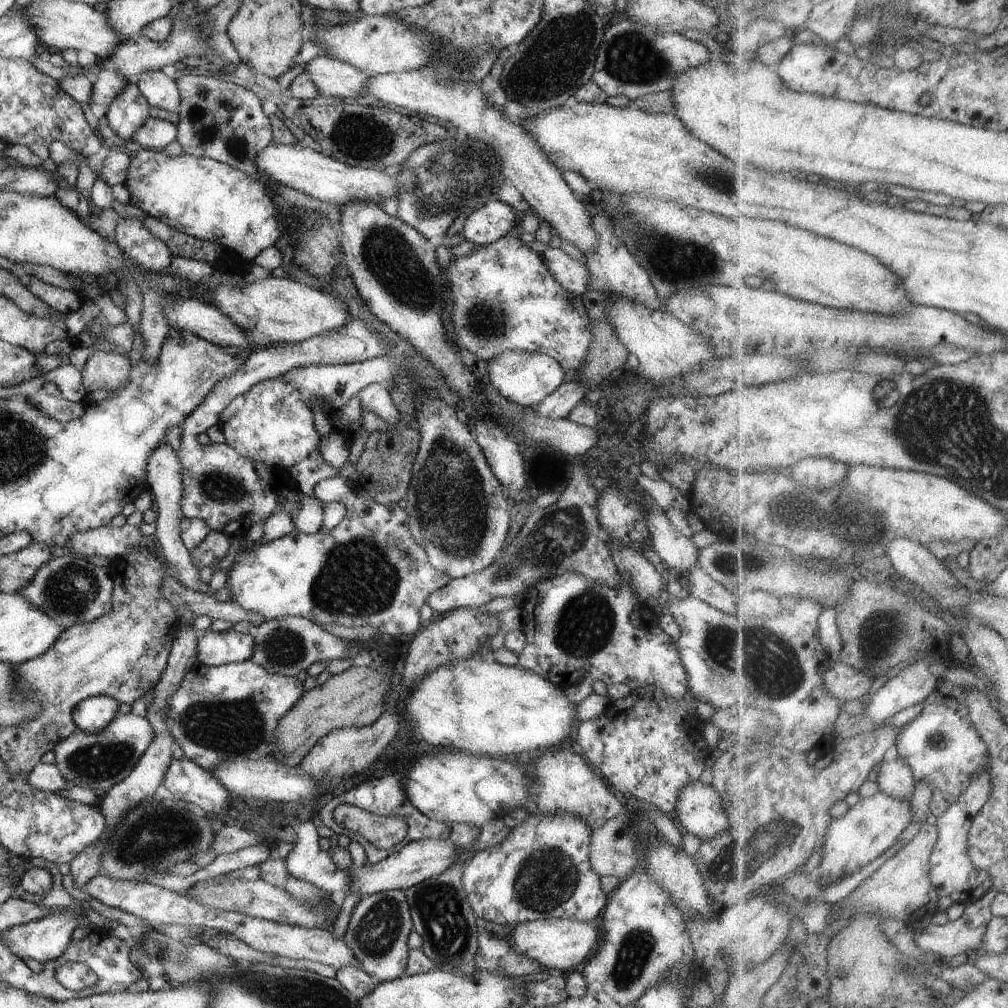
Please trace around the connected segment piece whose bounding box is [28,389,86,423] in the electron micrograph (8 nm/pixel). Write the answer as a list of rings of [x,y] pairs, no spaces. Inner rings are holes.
[[[44,389],[30,396],[28,400],[33,403],[46,417],[66,423],[76,420],[84,414],[86,402],[71,402],[63,397],[56,397],[47,393]]]

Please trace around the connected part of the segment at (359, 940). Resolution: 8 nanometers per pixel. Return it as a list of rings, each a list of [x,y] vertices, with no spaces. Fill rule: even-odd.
[[[388,890],[361,898],[356,904],[350,923],[343,934],[343,942],[352,950],[360,970],[377,981],[388,982],[400,978],[408,959],[408,937],[413,931],[410,908],[402,890]]]

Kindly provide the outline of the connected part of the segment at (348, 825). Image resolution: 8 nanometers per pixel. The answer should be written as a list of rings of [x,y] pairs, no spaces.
[[[350,804],[338,806],[332,813],[332,819],[350,832],[364,836],[376,849],[395,849],[408,834],[408,824],[404,818],[374,815]]]

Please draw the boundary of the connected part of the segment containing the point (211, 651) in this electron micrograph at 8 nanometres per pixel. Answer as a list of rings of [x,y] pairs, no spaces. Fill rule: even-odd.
[[[230,629],[207,633],[198,639],[197,662],[205,666],[221,666],[240,663],[252,658],[254,638],[252,634],[241,634]]]

